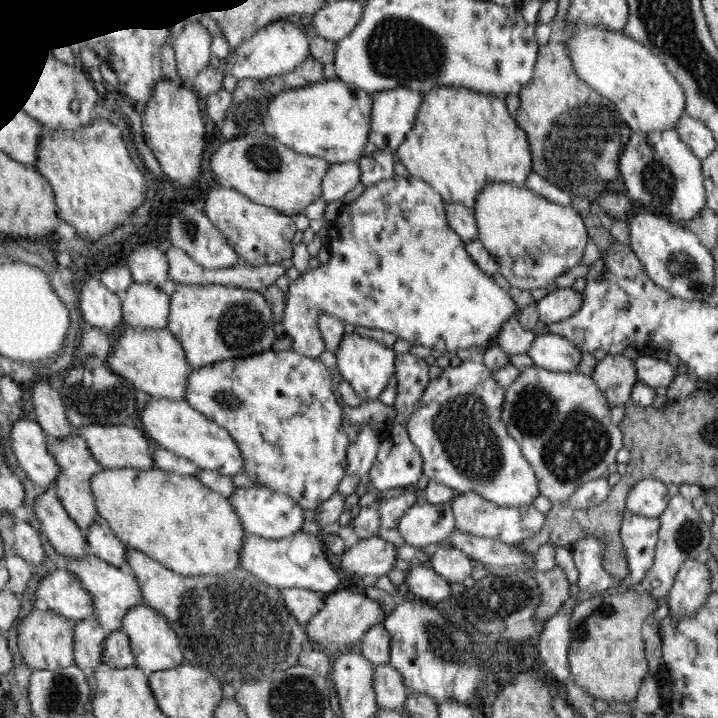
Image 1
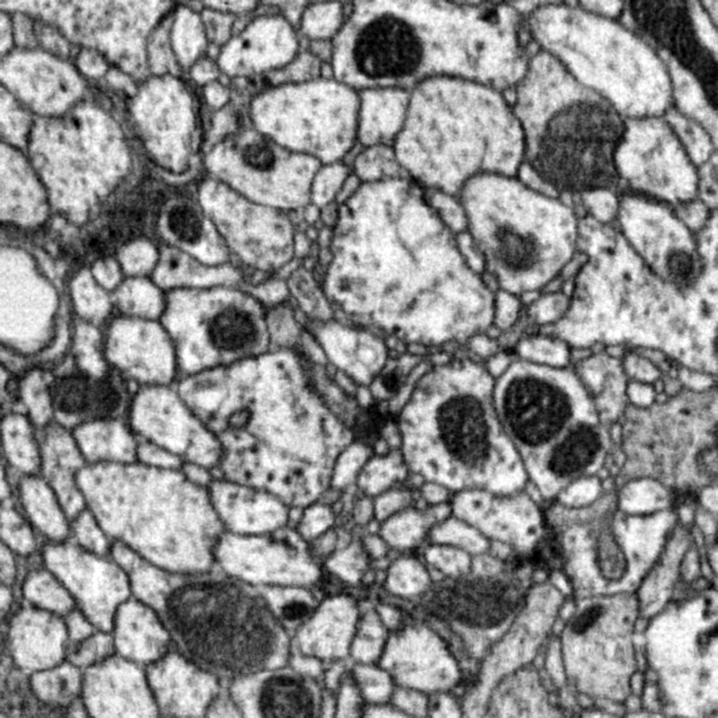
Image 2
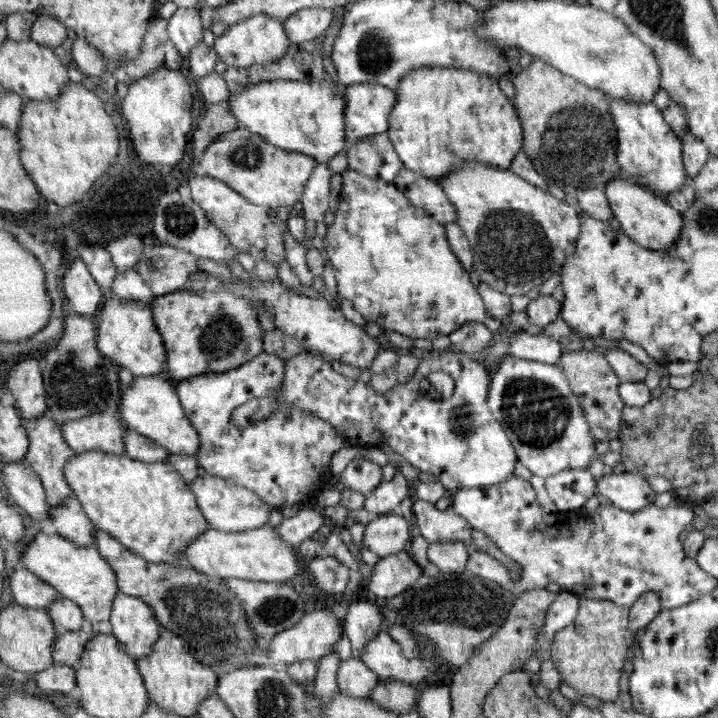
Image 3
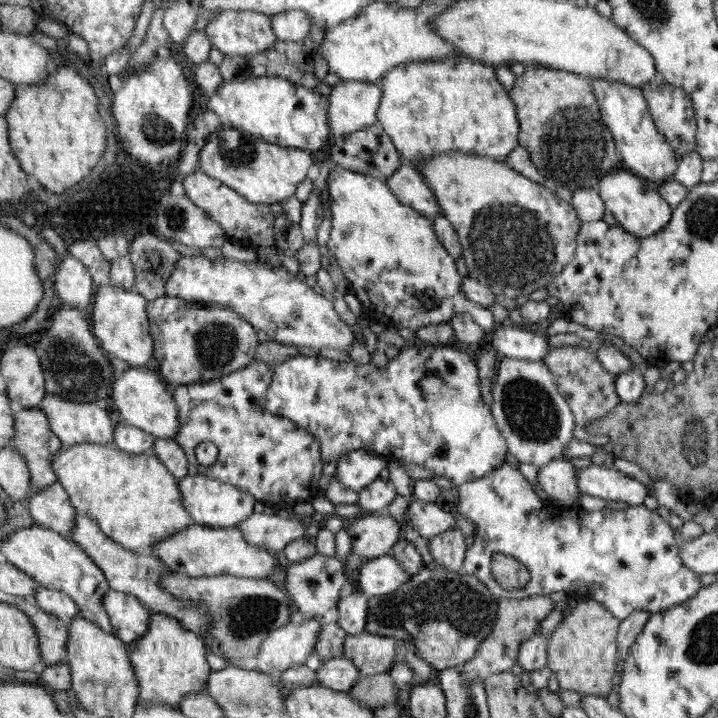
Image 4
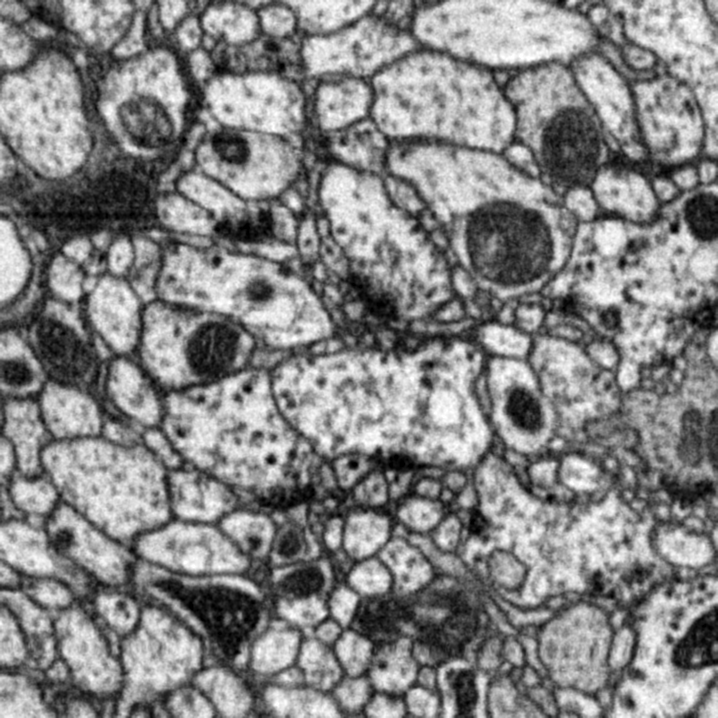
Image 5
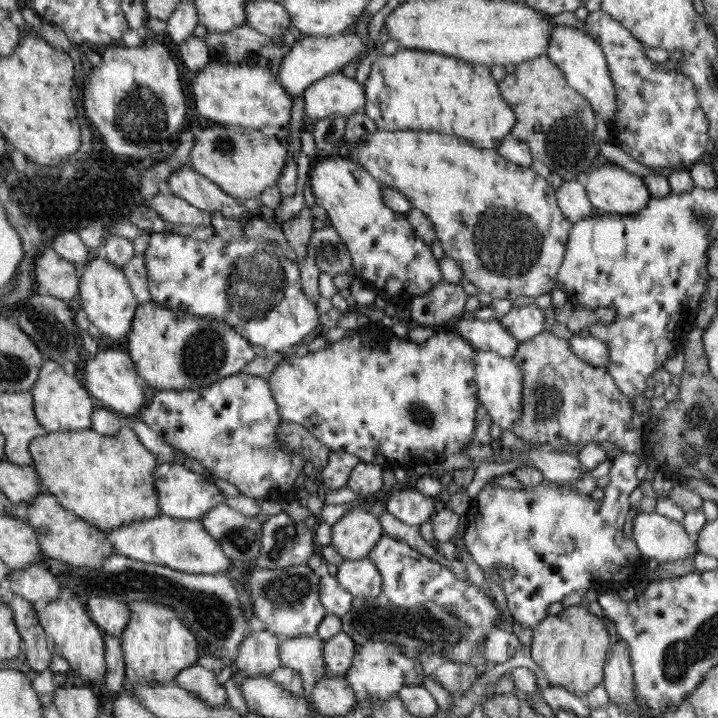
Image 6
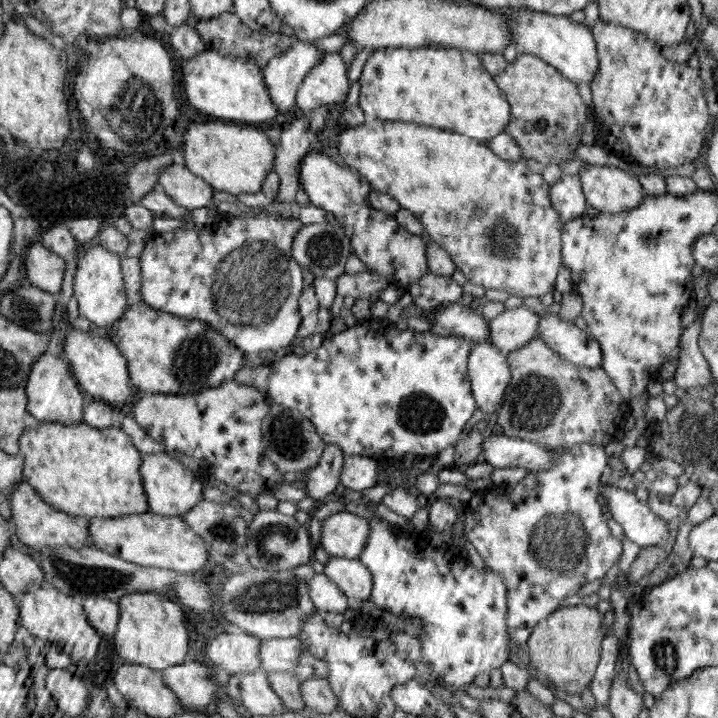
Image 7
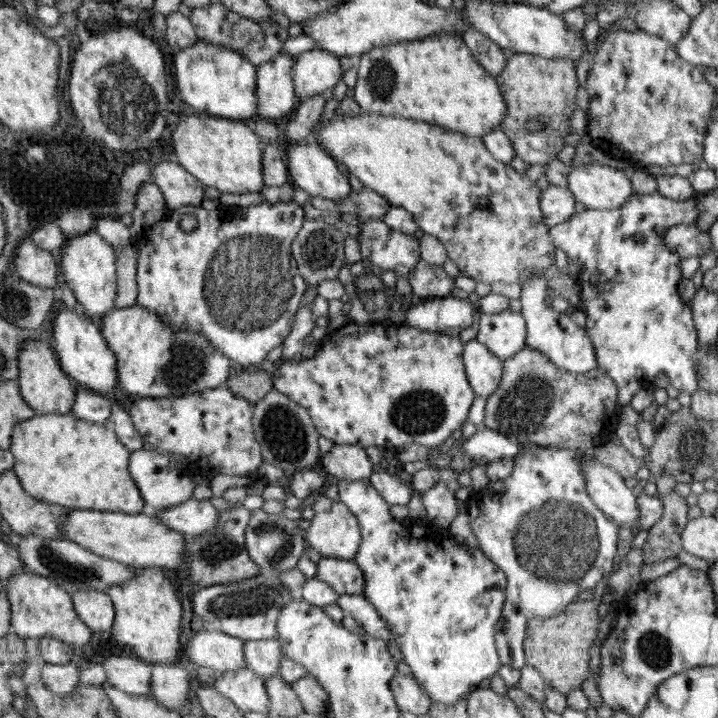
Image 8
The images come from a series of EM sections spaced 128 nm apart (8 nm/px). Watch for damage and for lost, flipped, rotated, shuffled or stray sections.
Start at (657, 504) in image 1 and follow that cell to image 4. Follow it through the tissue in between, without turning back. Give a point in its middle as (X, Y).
(602, 481)

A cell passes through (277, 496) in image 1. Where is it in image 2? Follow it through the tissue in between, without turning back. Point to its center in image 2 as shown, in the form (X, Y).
(245, 511)

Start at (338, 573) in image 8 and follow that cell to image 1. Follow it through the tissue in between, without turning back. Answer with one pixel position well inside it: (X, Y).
(423, 583)

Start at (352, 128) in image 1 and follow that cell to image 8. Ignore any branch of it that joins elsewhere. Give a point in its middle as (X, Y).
(211, 79)

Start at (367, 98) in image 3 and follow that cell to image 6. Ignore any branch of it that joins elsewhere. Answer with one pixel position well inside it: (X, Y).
(340, 95)

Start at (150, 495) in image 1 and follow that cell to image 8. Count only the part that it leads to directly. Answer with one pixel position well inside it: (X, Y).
(82, 465)

